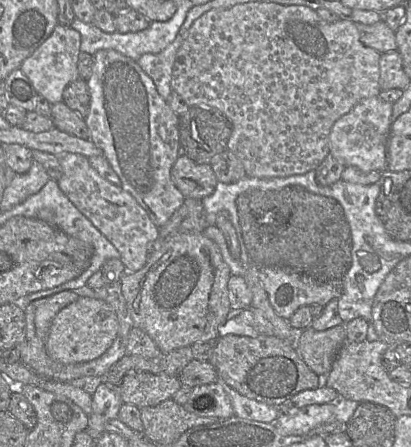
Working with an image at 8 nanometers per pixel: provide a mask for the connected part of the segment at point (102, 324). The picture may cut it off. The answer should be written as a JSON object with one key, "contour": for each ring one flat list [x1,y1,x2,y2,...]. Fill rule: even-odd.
{"contour":[[79,297,53,318,47,334,45,349,52,360,62,364,92,361,111,347,118,330,117,315,107,302,95,298]]}

